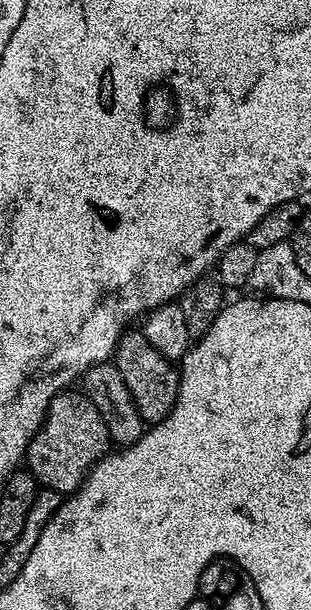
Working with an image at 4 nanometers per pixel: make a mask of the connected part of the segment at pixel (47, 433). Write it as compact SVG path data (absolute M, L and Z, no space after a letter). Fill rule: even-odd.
M65 390L52 399L48 413L44 415L44 425L28 443L26 468L37 485L61 494L71 494L80 487L88 469L109 451L108 436L110 429L104 425L94 402L83 391Z

